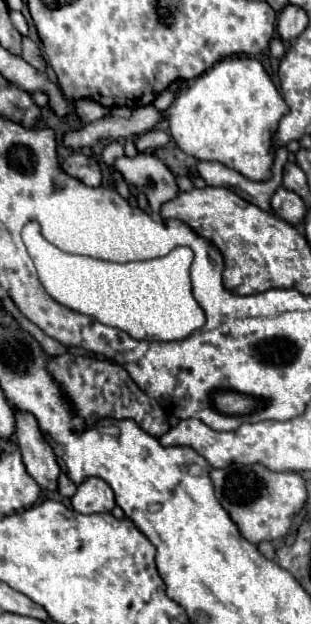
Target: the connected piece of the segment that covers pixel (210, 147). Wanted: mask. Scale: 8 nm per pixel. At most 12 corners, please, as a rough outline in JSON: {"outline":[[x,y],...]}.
{"outline":[[251,57],[183,87],[171,135],[269,181],[287,105]]}

